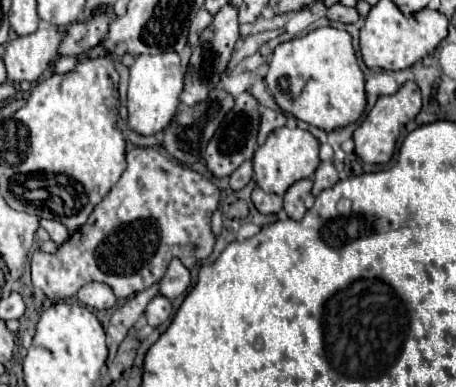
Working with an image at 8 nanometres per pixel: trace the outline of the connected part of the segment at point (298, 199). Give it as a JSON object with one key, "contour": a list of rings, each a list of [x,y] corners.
{"contour":[[[302,179],[302,181],[296,181],[284,195],[284,211],[288,213],[290,219],[294,221],[300,221],[306,213],[306,207],[304,207],[304,197],[310,195],[310,189],[312,189],[312,179]]]}

